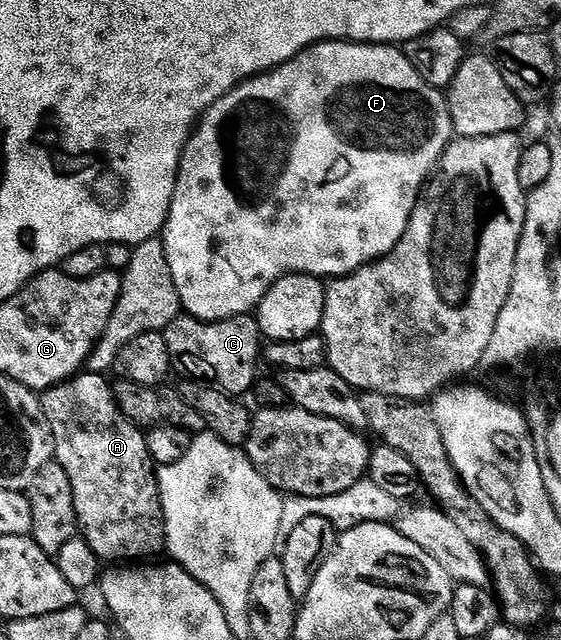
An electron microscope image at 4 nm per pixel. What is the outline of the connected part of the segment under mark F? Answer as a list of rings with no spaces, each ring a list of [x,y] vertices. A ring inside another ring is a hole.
[[[348,41],[316,43],[316,45],[301,51],[294,59],[289,59],[283,65],[264,71],[261,75],[255,75],[252,79],[244,80],[240,85],[234,87],[233,90],[228,91],[219,101],[215,101],[215,105],[211,105],[209,110],[201,116],[193,134],[189,136],[188,143],[185,144],[185,152],[181,155],[181,167],[177,171],[177,184],[173,190],[169,219],[165,222],[163,242],[167,253],[167,265],[171,265],[171,281],[175,281],[175,289],[179,293],[179,301],[184,314],[191,315],[195,319],[202,319],[208,323],[214,323],[220,319],[230,319],[236,315],[247,315],[256,312],[257,306],[263,301],[263,297],[271,289],[274,281],[281,279],[285,275],[316,275],[318,277],[349,275],[352,271],[366,267],[373,260],[381,259],[388,251],[395,249],[395,245],[403,237],[403,233],[409,224],[411,213],[415,209],[415,205],[423,188],[426,186],[429,176],[437,168],[437,163],[441,160],[441,154],[446,151],[454,138],[455,132],[451,121],[451,113],[449,112],[448,98],[442,92],[436,91],[431,85],[427,85],[427,81],[423,81],[423,77],[419,77],[419,73],[415,73],[411,61],[407,61],[404,50],[397,45],[351,43]]]

